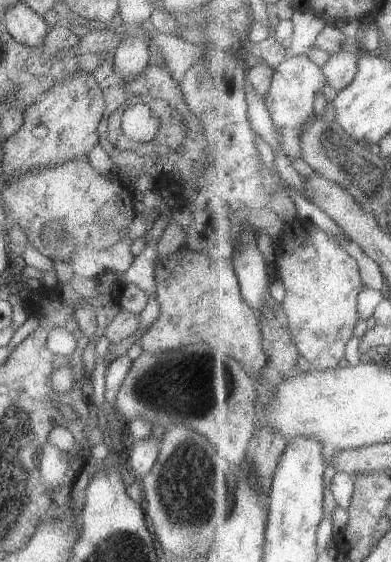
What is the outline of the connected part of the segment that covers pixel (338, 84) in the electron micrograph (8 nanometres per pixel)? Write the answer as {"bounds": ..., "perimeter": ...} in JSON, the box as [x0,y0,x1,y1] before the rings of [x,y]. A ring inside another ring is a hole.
{"bounds":[322,51,361,93],"perimeter":[[[341,51],[332,55],[325,62],[322,69],[326,73],[326,80],[331,88],[333,88],[334,93],[347,88],[347,86],[354,82],[358,74],[360,60],[361,53]]]}

